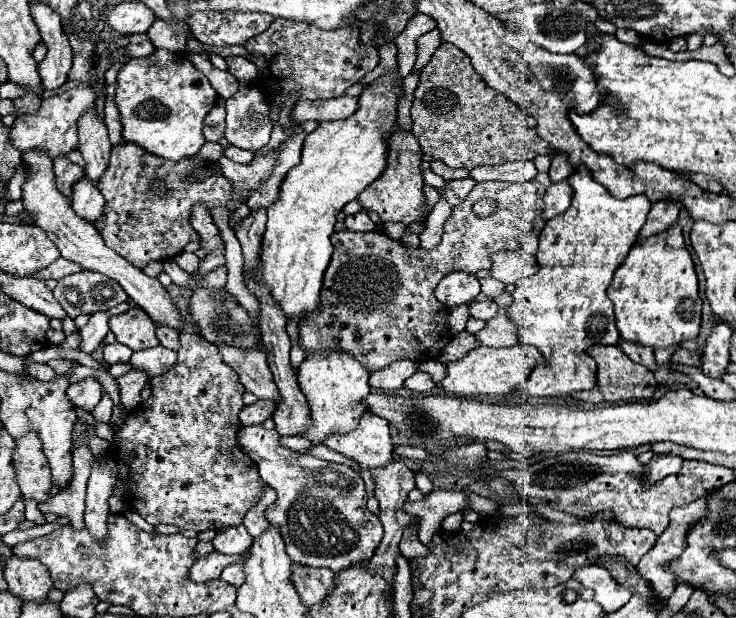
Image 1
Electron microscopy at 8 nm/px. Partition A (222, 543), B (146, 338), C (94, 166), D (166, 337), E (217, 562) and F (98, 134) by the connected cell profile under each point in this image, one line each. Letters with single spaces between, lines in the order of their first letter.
A
B
C F
D
E

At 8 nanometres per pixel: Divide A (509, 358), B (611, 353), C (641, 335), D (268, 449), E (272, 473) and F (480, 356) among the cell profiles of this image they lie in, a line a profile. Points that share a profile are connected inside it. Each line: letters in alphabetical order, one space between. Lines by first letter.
A F
B
C
D E

